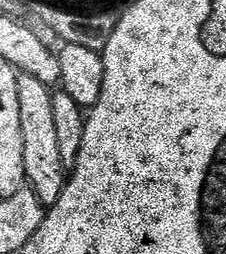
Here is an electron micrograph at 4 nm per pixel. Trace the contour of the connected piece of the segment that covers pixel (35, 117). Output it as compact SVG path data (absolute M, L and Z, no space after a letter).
M21 73L18 77L18 112L22 119L22 152L26 163L26 183L38 196L38 200L50 207L62 196L66 181L66 167L58 148L58 136L54 125L53 91L40 78Z

